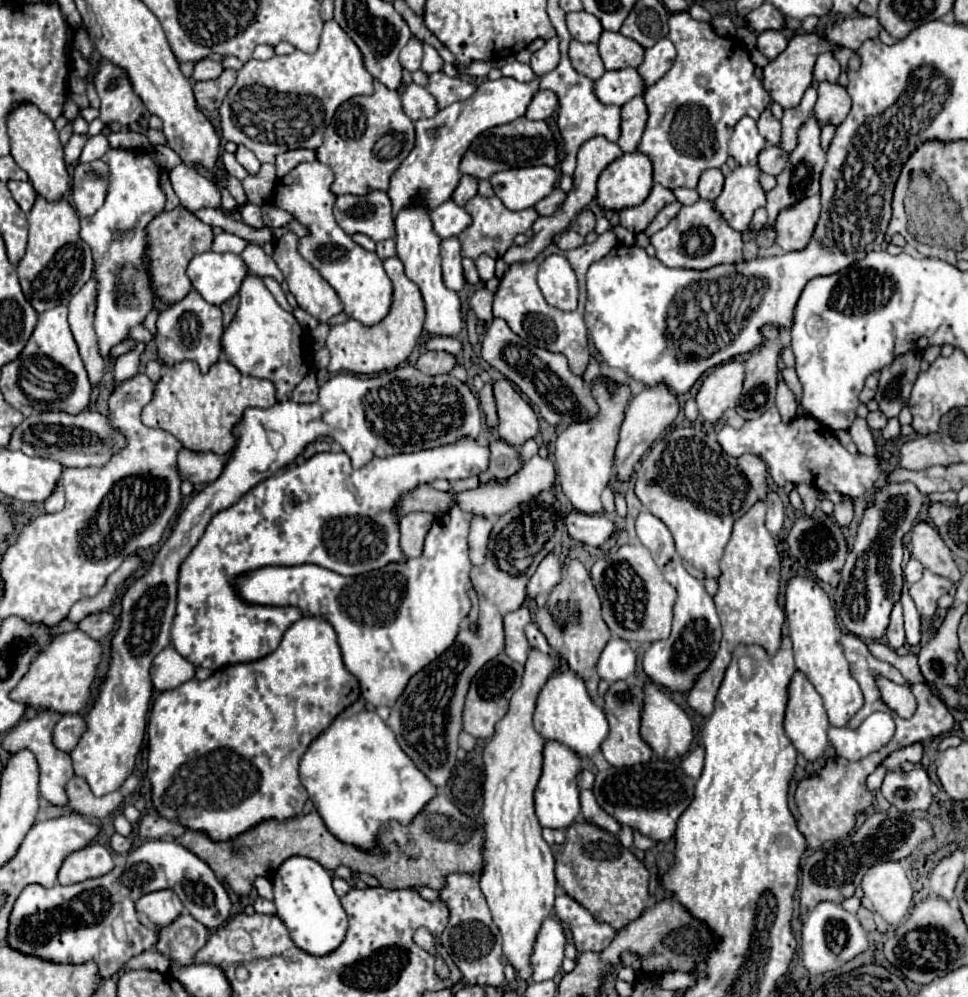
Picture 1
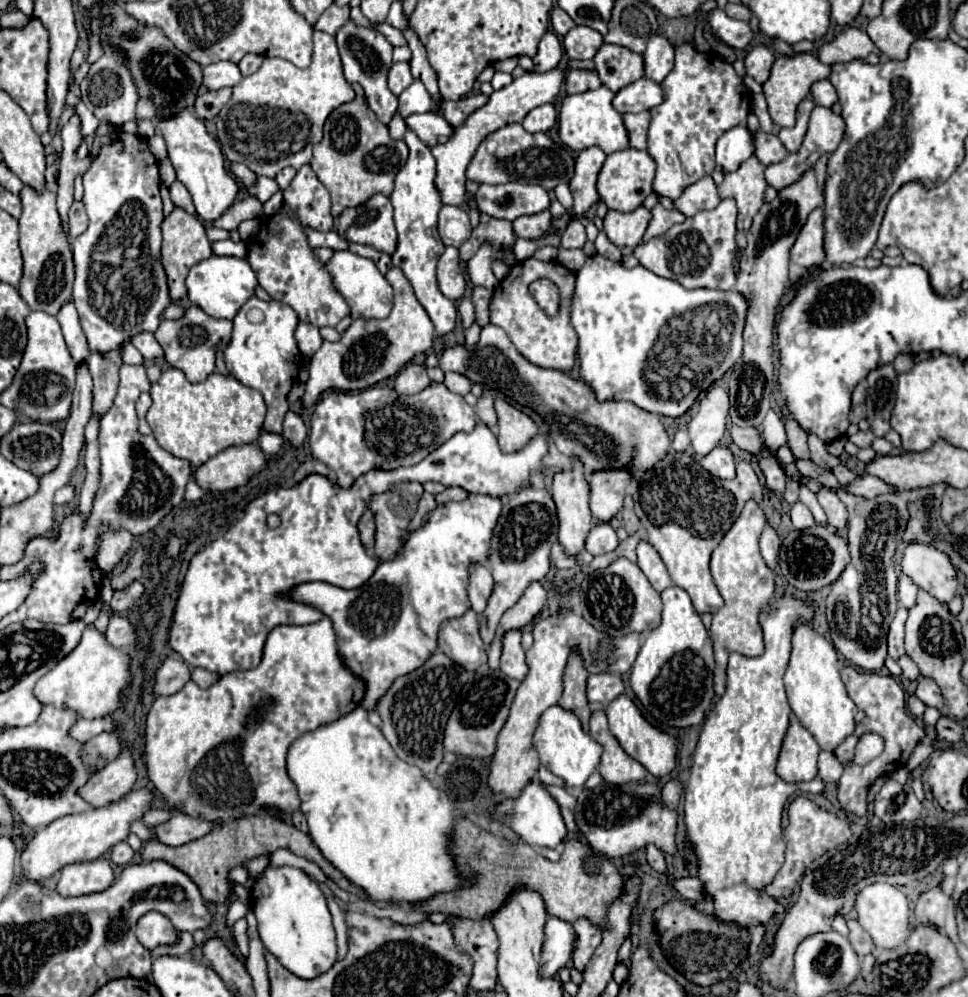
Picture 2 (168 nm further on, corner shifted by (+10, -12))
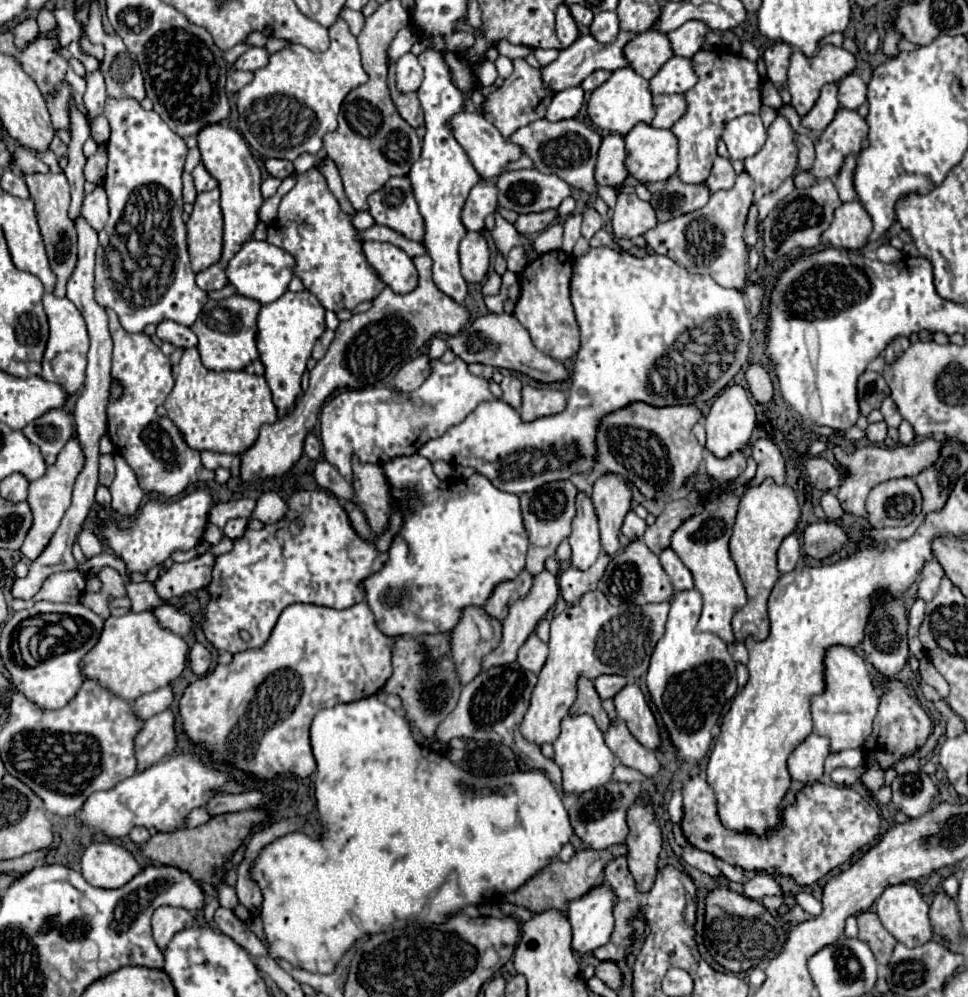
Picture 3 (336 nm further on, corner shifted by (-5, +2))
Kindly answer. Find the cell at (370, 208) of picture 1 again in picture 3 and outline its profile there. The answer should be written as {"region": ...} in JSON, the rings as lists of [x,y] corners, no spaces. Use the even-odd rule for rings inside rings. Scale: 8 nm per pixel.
{"region":[[[391,178],[381,190],[373,192],[367,202],[375,224],[387,226],[413,242],[423,240],[423,218],[407,178]]]}

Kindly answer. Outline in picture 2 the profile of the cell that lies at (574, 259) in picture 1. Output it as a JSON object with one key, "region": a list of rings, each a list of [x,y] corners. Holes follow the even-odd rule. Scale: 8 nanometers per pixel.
{"region":[[[526,258],[522,262],[516,262],[514,266],[510,266],[508,276],[498,284],[498,288],[494,290],[494,298],[492,298],[492,316],[490,322],[500,326],[508,338],[512,340],[512,344],[516,346],[516,350],[532,364],[540,366],[540,368],[552,368],[552,370],[560,370],[560,372],[570,372],[574,362],[576,362],[576,332],[570,326],[570,300],[574,294],[574,280],[576,274],[568,268],[564,268],[560,262],[550,260],[550,262],[542,262],[536,258]],[[540,278],[546,278],[550,282],[554,282],[558,286],[560,292],[560,308],[554,316],[548,316],[546,312],[542,312],[542,308],[538,306],[538,302],[534,300],[534,296],[530,294],[528,286]]]}

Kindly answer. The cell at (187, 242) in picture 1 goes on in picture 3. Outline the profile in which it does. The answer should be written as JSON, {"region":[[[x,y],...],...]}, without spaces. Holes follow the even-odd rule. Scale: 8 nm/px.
{"region":[[[219,188],[199,192],[187,220],[187,246],[193,272],[201,272],[219,260],[223,250],[223,214],[219,208]]]}

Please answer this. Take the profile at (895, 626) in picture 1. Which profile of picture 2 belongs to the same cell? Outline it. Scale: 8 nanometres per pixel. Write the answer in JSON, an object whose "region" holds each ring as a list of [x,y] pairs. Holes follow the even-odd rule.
{"region":[[[898,606],[898,612],[890,624],[890,632],[888,632],[888,656],[898,660],[902,658],[904,652],[904,622],[908,618],[908,610],[904,610],[904,606]]]}

